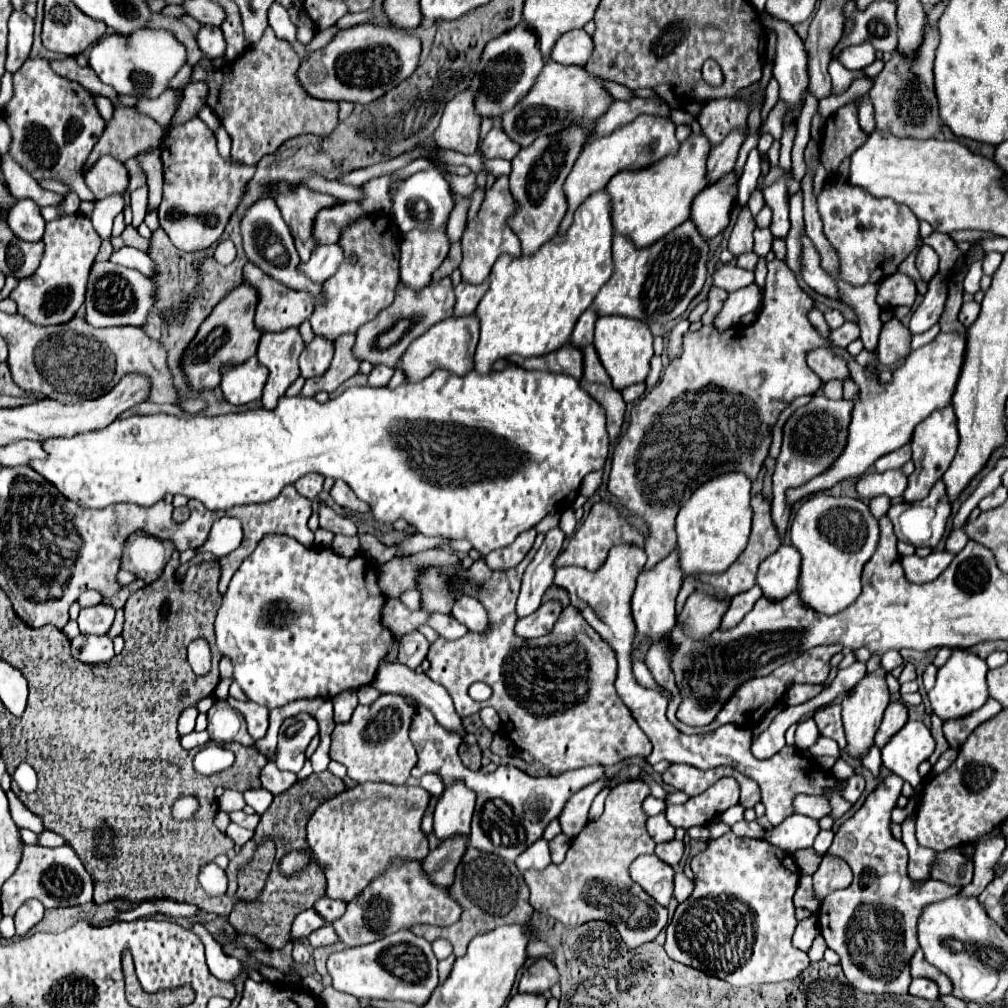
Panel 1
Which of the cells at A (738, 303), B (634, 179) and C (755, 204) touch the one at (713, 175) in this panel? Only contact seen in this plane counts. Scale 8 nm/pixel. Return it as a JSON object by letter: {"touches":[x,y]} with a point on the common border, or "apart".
{"A":"apart","B":{"touches":[705,165]},"C":"apart"}

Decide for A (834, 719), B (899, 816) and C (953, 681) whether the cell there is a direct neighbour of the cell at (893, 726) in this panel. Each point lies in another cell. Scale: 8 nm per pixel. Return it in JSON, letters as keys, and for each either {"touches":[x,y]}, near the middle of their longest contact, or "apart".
{"A":"apart","B":"apart","C":"apart"}

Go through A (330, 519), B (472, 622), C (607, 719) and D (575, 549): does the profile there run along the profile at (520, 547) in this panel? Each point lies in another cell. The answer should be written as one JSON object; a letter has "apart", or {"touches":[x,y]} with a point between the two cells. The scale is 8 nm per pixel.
{"A":"apart","B":"apart","C":{"touches":[513,566]},"D":"apart"}

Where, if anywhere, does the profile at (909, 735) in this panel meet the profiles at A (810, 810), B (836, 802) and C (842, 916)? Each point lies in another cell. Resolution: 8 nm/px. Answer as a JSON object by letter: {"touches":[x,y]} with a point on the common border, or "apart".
{"A":"apart","B":"apart","C":{"touches":[898,776]}}

